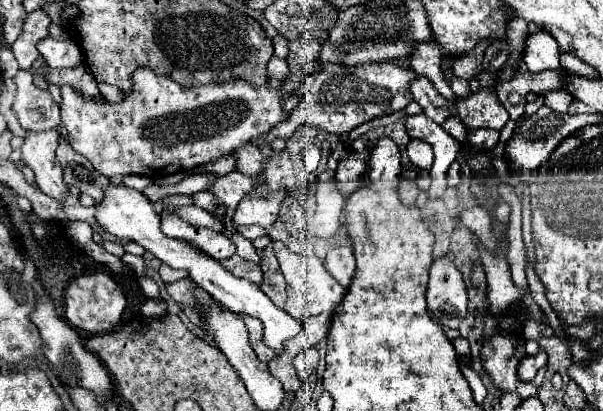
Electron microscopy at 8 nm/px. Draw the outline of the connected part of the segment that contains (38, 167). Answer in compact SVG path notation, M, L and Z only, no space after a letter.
M57 128L40 133L26 131L22 145L22 161L34 171L40 191L54 199L62 199L66 189L66 183L62 181L62 167L54 157L60 143L59 135Z

